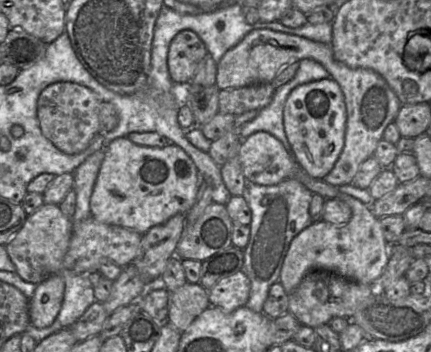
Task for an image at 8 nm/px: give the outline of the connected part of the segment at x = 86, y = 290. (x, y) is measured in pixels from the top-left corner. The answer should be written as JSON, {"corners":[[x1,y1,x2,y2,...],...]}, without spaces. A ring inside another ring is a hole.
{"corners":[[67,269,61,273,65,282,64,299,56,318,61,328,73,325,95,301,94,287,86,274,77,274]]}

